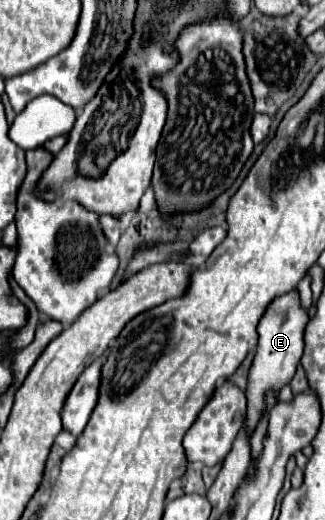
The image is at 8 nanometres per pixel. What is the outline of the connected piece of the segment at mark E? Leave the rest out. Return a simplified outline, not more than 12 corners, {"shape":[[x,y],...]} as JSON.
{"shape":[[298,290],[280,294],[258,324],[248,376],[248,430],[262,394],[292,380],[308,314]]}

